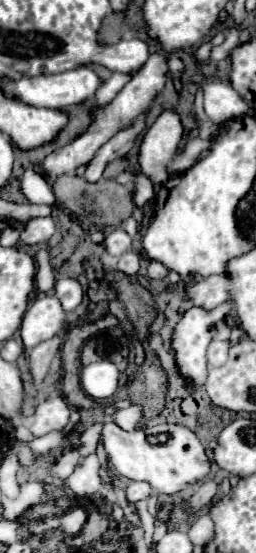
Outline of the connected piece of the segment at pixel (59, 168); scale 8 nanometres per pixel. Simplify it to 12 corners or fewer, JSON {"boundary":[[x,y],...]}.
{"boundary":[[155,53],[93,125],[45,157],[43,175],[73,173],[135,119],[167,81]]}

